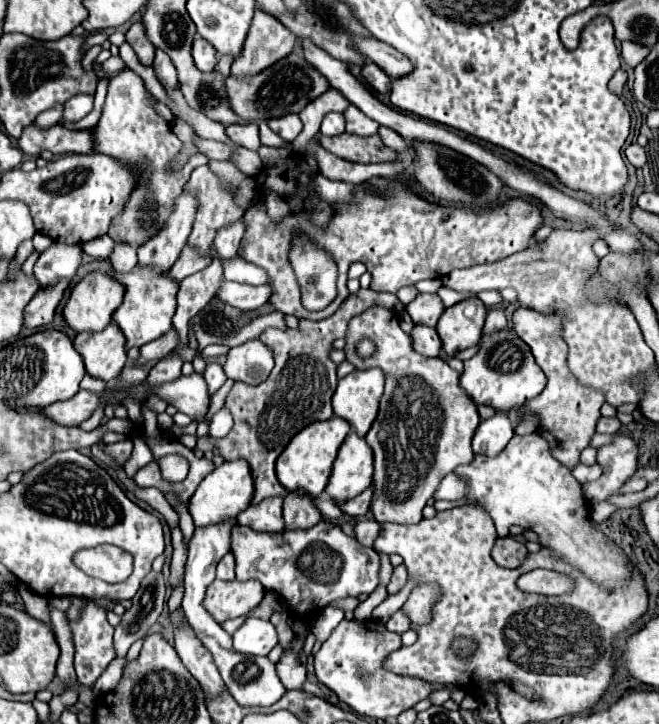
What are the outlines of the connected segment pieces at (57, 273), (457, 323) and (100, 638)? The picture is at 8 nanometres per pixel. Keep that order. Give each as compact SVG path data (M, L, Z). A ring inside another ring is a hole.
M52 243L44 253L40 253L34 275L40 281L40 285L52 285L60 277L74 277L78 265L82 259L82 247L80 245L64 245L64 243Z
M480 299L460 301L442 313L436 325L436 333L442 341L442 353L446 359L462 349L478 345L484 319L486 307Z
M88 601L82 607L78 621L68 621L72 631L72 643L74 643L74 669L76 669L78 681L82 681L82 685L86 687L92 687L94 681L104 673L108 663L114 659L114 641L112 641L114 627L108 623L106 613L108 613L106 607L94 601Z

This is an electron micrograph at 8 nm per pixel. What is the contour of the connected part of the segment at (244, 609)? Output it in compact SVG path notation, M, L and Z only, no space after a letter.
M212 581L202 605L208 613L224 623L226 619L236 619L240 615L250 613L250 609L258 607L264 597L264 587L260 581Z

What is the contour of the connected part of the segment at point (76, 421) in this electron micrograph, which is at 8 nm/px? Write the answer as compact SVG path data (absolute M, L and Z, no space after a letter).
M78 391L72 399L58 401L54 405L44 407L42 415L52 417L52 421L62 427L76 427L94 413L100 399L102 395L94 395L90 391Z

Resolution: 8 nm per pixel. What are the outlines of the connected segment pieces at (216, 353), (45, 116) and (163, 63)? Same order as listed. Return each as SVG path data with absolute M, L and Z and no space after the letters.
M211 344L205 347L200 353L202 357L223 357L225 356L228 351L229 347L222 344Z
M55 105L52 109L40 113L34 123L42 129L47 129L52 125L59 123L62 115L63 106Z
M156 51L156 59L154 59L154 71L158 81L166 87L166 89L174 89L174 85L178 85L178 77L176 77L176 69L170 61L170 57L164 51Z

